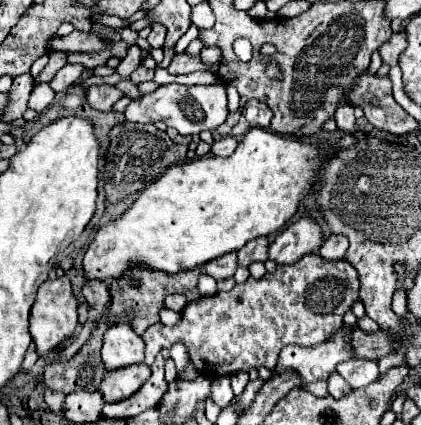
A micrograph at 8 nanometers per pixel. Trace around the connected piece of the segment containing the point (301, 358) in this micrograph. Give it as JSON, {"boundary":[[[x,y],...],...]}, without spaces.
{"boundary":[[[342,327],[332,339],[328,339],[328,343],[322,343],[320,347],[284,347],[272,375],[296,371],[302,385],[328,379],[336,371],[338,363],[352,357],[348,351],[348,331],[350,327]]]}

